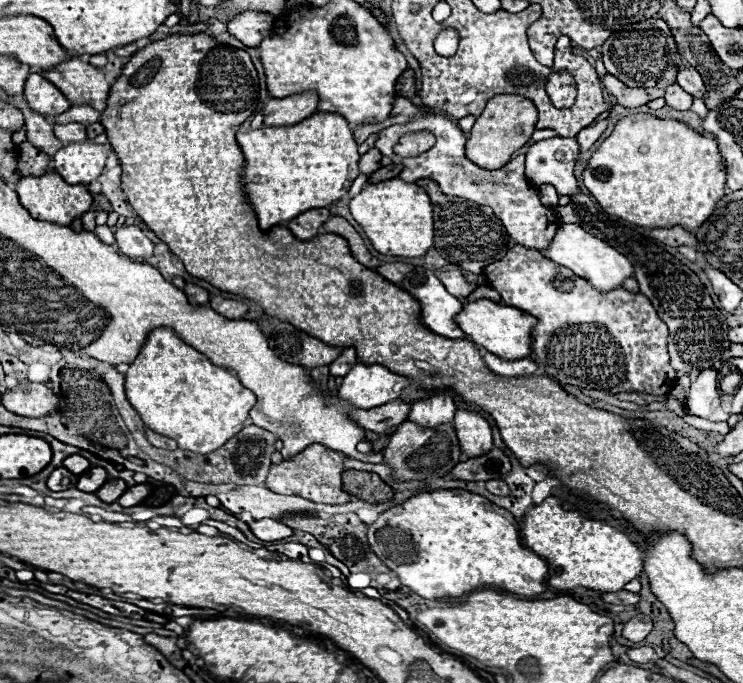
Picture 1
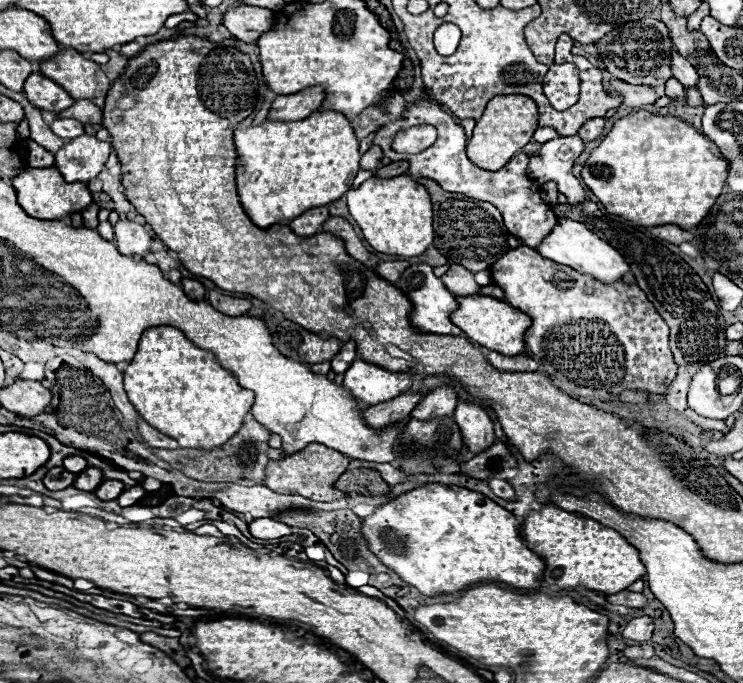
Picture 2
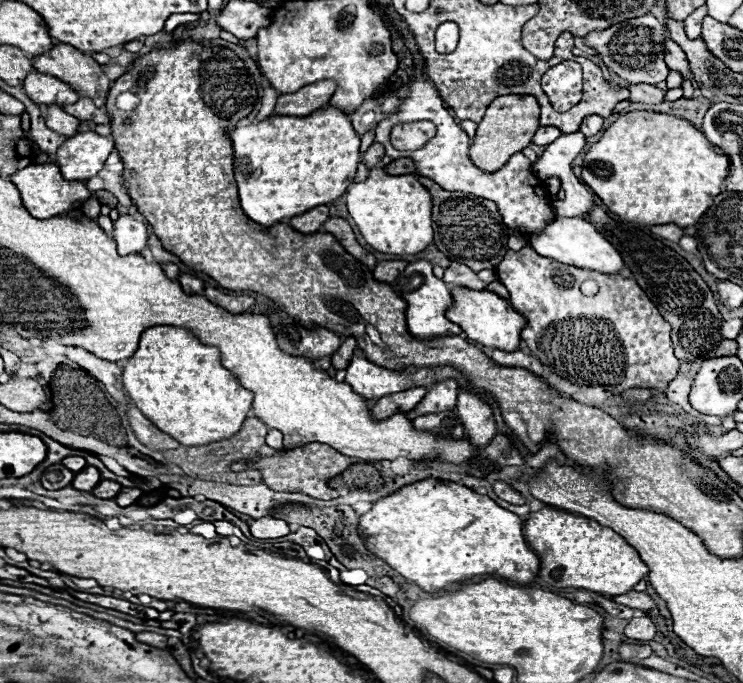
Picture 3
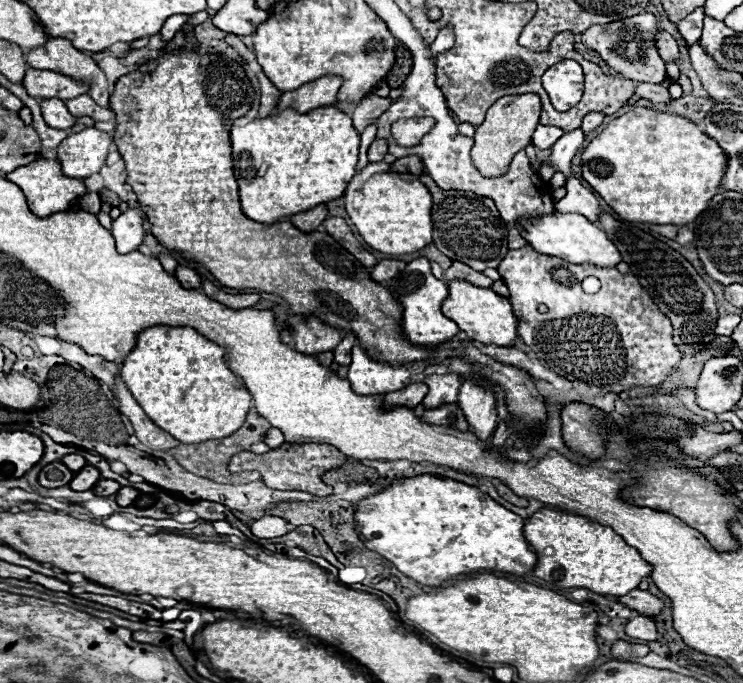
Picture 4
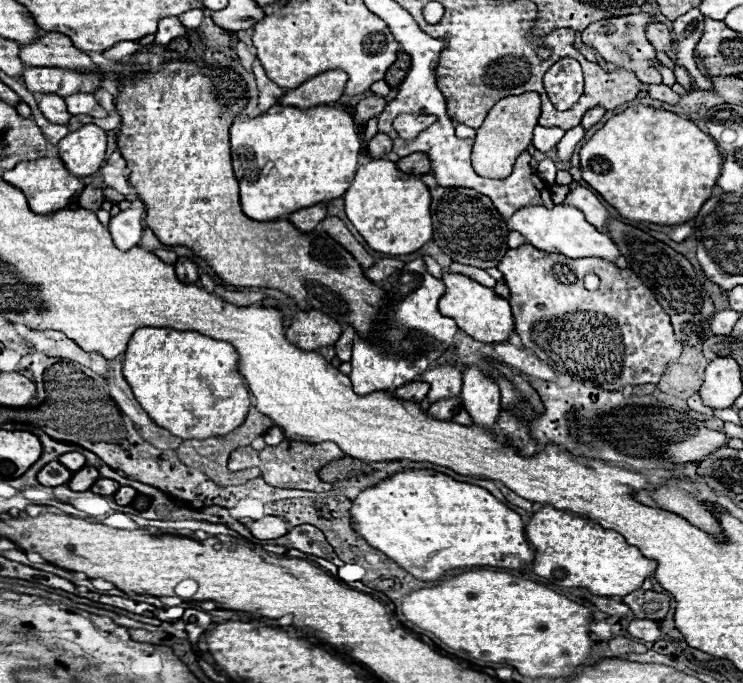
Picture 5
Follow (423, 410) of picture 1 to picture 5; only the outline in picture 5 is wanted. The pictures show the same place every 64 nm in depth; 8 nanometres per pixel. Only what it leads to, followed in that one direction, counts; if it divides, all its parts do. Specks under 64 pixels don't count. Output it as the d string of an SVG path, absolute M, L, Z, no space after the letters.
M444 364L444 366L436 366L432 370L426 370L420 374L420 380L430 384L428 398L432 402L436 402L440 398L458 396L462 390L462 370L454 364Z

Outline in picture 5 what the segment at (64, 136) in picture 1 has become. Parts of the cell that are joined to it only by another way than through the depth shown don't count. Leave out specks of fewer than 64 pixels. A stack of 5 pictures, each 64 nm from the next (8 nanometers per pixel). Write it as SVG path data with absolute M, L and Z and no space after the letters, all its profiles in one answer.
M40 94L40 96L38 96L38 106L40 106L40 110L44 112L44 116L46 116L50 122L68 124L70 114L66 112L66 102L64 102L64 98L60 98L60 96L56 96L56 94Z

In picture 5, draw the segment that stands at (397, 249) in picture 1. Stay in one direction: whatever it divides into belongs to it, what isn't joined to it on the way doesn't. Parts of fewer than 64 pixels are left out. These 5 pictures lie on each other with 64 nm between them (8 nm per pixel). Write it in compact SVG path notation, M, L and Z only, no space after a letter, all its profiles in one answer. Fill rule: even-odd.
M372 160L368 164L358 166L358 172L356 172L350 188L344 194L344 210L346 210L346 216L352 222L352 226L362 234L366 244L376 252L394 254L394 256L410 254L410 252L416 252L418 248L422 248L426 242L432 240L432 230L434 228L432 228L432 216L430 216L428 186L418 176L398 170L396 164L390 162L390 160ZM378 218L382 218L386 222L386 228L382 228L382 230L374 228Z

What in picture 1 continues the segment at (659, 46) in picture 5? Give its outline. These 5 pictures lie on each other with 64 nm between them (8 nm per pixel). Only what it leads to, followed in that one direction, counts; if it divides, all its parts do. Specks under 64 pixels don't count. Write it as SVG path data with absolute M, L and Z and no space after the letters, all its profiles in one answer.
M686 66L686 68L680 68L678 70L680 74L676 74L676 82L688 92L688 94L692 94L692 96L696 96L696 98L702 98L704 96L704 82L702 82L702 78L700 78L700 74L692 68L692 66Z

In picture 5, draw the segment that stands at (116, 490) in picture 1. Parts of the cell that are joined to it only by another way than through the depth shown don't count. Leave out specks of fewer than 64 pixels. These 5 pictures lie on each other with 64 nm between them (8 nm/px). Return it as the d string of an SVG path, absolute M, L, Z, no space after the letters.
M98 478L98 480L92 484L90 490L92 490L94 494L100 494L100 496L110 496L110 494L114 494L118 488L120 488L118 482L114 482L114 480L110 480L110 478Z

